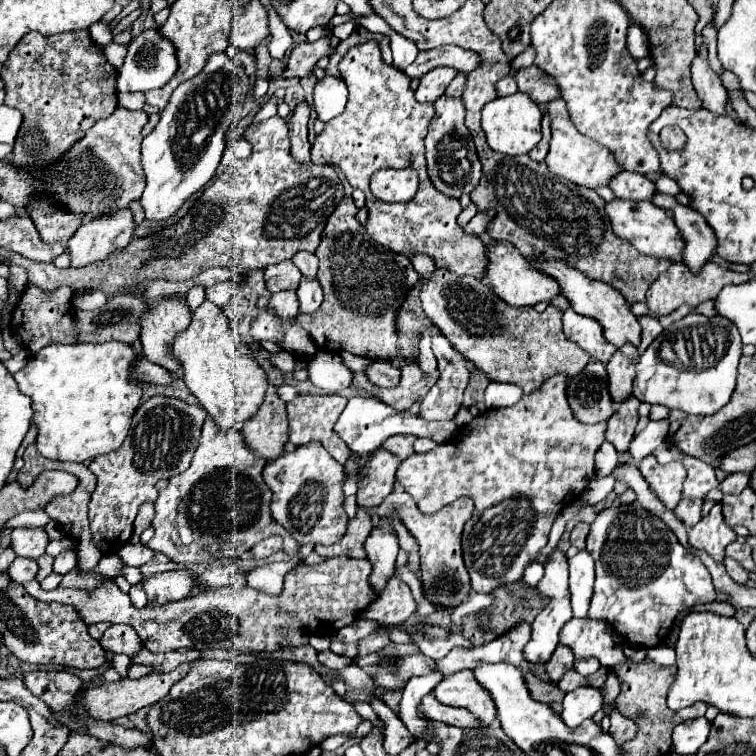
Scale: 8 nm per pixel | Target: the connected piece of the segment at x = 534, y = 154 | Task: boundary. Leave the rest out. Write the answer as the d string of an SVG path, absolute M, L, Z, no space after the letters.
M544 115L544 119L542 119L542 139L540 139L540 143L528 153L530 159L534 159L534 161L544 161L544 157L546 157L546 153L548 153L548 143L550 143L550 121L548 121L548 115Z

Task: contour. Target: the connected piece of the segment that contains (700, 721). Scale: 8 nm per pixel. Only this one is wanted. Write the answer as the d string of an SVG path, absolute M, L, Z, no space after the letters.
M704 717L686 721L676 725L672 731L672 753L678 755L692 755L698 751L698 747L708 739L710 723Z

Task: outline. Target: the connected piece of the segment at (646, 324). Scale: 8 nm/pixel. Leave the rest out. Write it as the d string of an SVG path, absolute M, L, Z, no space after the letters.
M642 315L642 317L638 317L638 321L640 321L640 325L642 325L642 343L640 343L638 349L644 351L644 349L652 343L652 339L662 333L662 325L660 325L660 321L658 321L656 317L652 317L652 315Z

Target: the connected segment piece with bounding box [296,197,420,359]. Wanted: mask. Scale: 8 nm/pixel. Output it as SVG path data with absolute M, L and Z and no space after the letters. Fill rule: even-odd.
M342 199L334 213L328 217L322 231L322 243L316 249L320 269L316 279L324 289L324 303L310 315L298 315L298 325L310 333L320 351L336 353L346 349L354 355L370 353L376 357L394 355L396 341L396 311L404 301L404 293L410 285L420 281L408 257L392 253L382 245L376 245L366 229L356 219L356 205L352 199ZM354 215L354 219L344 219Z

